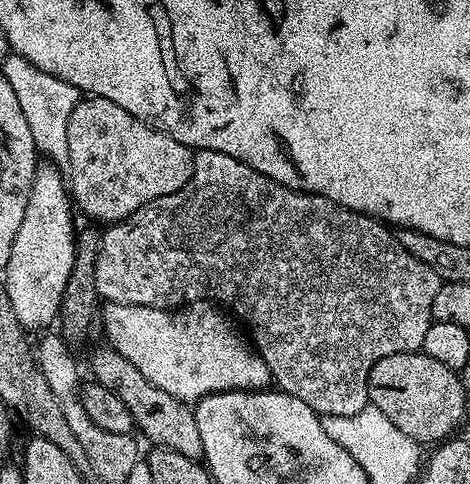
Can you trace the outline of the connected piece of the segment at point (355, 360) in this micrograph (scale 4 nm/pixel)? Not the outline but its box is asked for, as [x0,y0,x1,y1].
[95,151,442,416]

